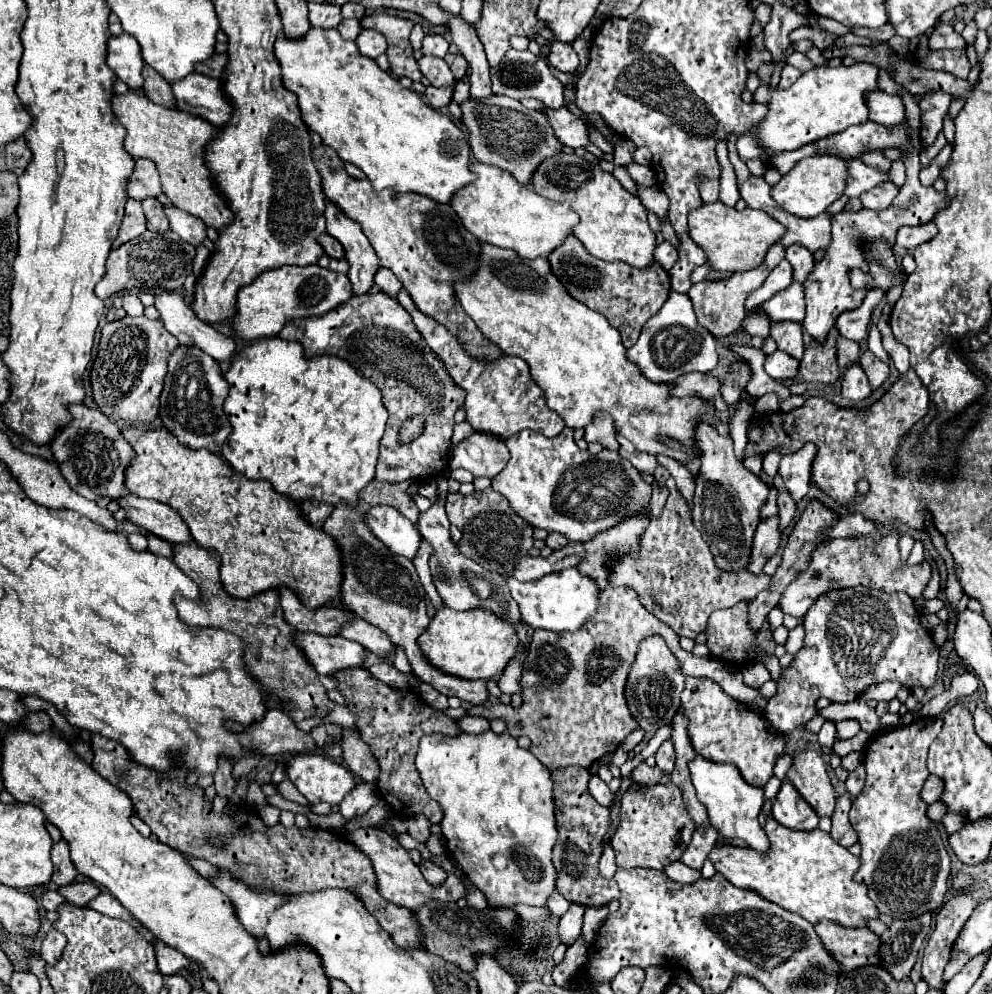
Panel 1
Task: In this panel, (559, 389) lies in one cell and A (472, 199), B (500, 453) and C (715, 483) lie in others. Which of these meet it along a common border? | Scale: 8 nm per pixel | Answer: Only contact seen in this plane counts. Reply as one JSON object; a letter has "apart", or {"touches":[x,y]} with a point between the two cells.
{"A":{"touches":[512,250]},"B":"apart","C":{"touches":[694,438]}}

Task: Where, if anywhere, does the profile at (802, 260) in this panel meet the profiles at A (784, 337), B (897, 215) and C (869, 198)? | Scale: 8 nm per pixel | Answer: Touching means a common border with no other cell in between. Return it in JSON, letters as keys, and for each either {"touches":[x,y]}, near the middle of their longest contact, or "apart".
{"A":"apart","B":{"touches":[809,273]},"C":"apart"}

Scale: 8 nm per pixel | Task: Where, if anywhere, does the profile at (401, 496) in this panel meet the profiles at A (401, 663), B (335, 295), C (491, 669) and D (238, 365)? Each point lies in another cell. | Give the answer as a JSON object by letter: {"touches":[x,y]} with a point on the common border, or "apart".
{"A":{"touches":[406,657]},"B":"apart","C":{"touches":[439,669]},"D":{"touches":[357,496]}}

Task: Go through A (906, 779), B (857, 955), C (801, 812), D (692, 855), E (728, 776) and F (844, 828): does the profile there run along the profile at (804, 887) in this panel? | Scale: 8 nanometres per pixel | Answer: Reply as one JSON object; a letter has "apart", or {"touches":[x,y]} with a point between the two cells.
{"A":{"touches":[865,886]},"B":{"touches":[838,924]},"C":{"touches":[790,827]},"D":{"touches":[711,849]},"E":{"touches":[767,840]},"F":{"touches":[836,841]}}

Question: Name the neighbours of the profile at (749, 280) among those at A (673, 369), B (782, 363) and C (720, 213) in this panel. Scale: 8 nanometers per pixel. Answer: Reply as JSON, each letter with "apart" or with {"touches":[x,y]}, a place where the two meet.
{"A":{"touches":[696,318]},"B":"apart","C":{"touches":[759,263]}}

